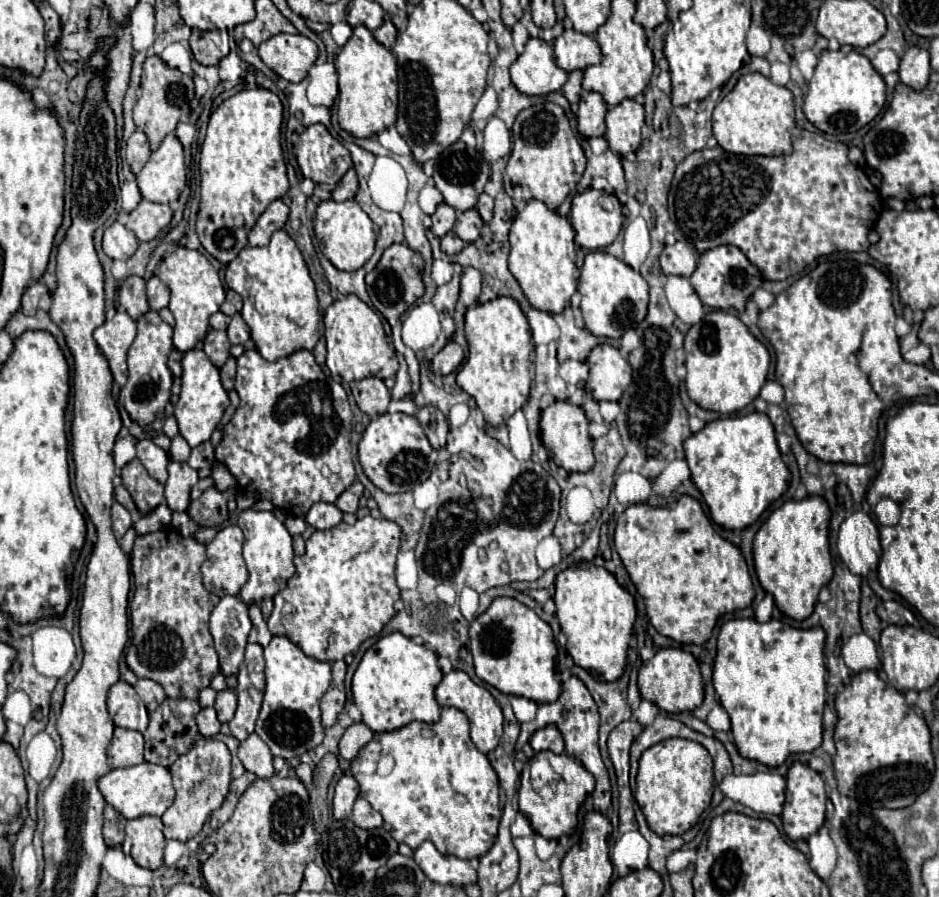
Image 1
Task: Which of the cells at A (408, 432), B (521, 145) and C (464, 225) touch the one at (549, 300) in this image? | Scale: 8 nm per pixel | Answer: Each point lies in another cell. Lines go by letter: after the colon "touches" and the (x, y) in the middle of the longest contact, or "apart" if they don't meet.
A: apart
B: touches (541, 202)
C: apart

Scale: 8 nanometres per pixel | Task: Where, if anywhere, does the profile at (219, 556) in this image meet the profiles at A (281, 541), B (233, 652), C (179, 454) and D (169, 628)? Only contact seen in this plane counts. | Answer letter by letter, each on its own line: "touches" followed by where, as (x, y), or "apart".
A: touches (243, 557)
B: touches (229, 595)
C: apart
D: touches (202, 576)

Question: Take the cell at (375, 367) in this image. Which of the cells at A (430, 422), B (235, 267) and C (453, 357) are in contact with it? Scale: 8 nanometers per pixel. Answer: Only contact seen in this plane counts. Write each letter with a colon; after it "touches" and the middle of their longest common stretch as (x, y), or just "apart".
A: apart
B: touches (321, 324)
C: apart

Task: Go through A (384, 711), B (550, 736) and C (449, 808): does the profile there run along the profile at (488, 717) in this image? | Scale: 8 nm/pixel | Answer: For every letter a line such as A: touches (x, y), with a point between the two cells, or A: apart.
A: touches (434, 694)
B: apart
C: touches (469, 728)

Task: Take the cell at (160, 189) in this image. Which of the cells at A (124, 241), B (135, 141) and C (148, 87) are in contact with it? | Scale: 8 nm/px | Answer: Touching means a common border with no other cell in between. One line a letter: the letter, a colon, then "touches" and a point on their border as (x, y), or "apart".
A: apart
B: touches (144, 164)
C: touches (161, 142)

